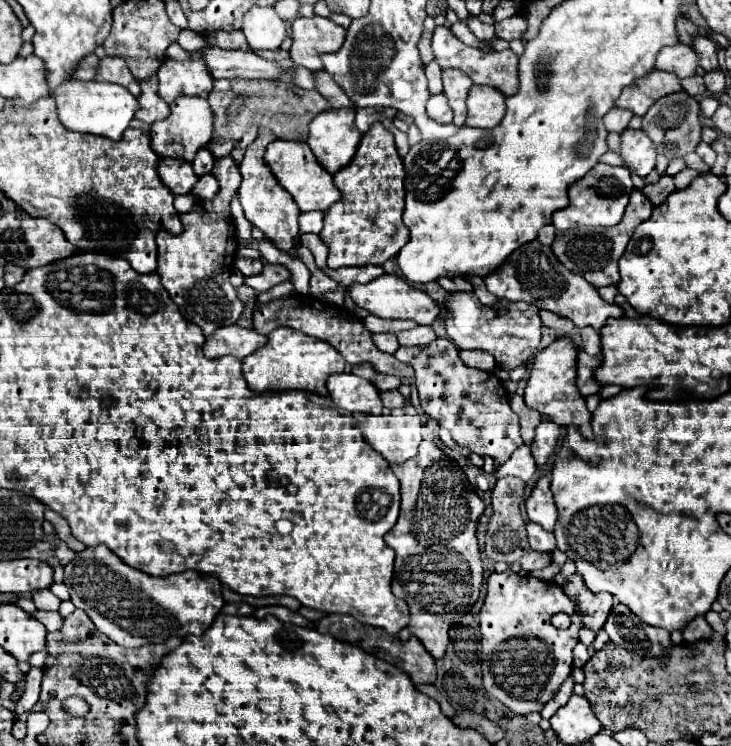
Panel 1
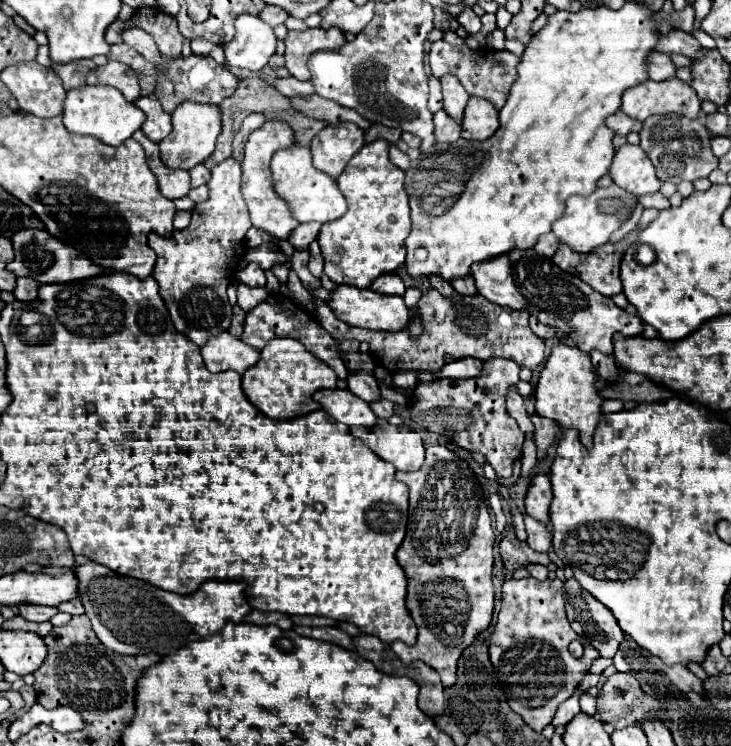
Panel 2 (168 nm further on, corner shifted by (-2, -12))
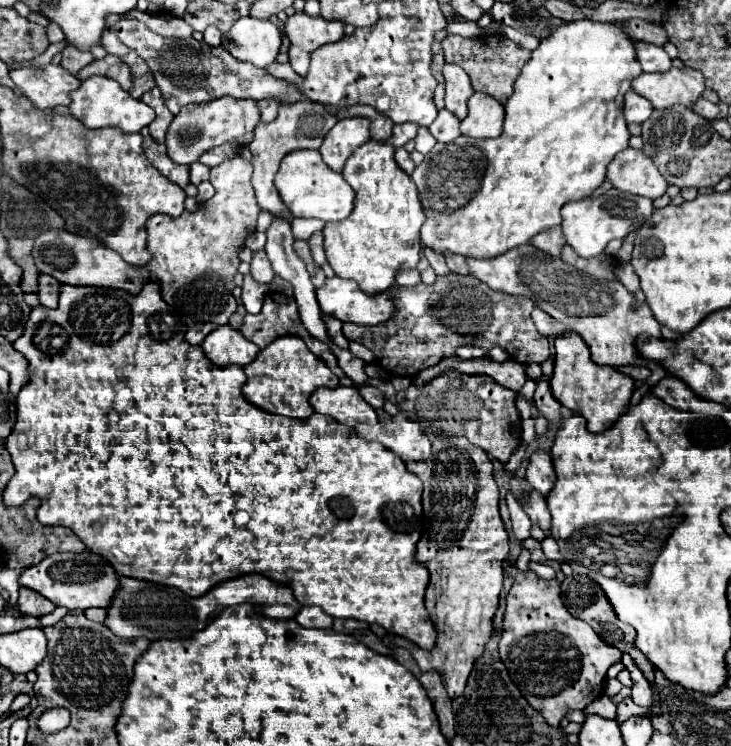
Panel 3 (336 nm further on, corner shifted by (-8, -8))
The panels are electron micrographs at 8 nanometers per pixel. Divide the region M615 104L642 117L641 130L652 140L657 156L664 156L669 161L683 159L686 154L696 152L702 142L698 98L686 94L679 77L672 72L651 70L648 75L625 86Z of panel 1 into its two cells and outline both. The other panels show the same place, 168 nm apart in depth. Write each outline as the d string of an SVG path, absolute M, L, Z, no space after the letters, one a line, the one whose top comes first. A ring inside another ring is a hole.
M654 69L643 78L625 86L615 104L642 117L660 98L680 92L684 92L684 88L676 74Z
M686 91L668 94L654 102L649 111L642 116L642 132L652 140L656 155L672 161L683 159L686 154L696 152L702 142L702 125L700 121L700 104L698 98L686 94Z

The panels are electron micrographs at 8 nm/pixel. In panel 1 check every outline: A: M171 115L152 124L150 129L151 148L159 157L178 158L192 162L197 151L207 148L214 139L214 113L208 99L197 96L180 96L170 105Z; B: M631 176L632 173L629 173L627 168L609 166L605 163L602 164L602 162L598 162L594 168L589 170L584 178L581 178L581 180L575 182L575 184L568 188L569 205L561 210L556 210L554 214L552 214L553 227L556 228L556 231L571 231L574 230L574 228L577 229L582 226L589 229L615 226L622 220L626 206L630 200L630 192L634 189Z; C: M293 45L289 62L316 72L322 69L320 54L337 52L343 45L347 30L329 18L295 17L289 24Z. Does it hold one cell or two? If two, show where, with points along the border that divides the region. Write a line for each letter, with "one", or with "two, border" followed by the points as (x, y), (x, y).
A: one
B: one
C: one

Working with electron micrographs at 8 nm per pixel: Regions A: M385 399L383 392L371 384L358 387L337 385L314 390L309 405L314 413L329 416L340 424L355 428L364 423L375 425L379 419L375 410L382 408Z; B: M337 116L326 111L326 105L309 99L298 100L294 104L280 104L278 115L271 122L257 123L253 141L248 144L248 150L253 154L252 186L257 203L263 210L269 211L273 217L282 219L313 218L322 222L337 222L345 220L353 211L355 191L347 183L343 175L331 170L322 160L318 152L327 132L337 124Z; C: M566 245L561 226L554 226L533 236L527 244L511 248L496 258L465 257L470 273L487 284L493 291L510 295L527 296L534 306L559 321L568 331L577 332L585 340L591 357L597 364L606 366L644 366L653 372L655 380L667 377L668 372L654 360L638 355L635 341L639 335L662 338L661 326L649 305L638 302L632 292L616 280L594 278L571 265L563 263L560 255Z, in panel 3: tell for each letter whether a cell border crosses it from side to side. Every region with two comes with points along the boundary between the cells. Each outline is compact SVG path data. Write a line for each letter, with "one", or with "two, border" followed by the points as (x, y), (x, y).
A: two, border (358, 387), (358, 393), (375, 409)
B: two, border (317, 150), (307, 146), (292, 149), (279, 162), (273, 184), (280, 200), (292, 216)
C: two, border (527, 243), (532, 244), (540, 251), (559, 257)

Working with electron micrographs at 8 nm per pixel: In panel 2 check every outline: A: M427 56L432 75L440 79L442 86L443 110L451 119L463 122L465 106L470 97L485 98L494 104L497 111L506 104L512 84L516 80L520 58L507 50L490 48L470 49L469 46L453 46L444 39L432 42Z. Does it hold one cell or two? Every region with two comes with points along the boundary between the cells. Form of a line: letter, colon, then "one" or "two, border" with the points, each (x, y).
A: two, border (439, 78), (447, 73), (452, 73), (470, 96)

